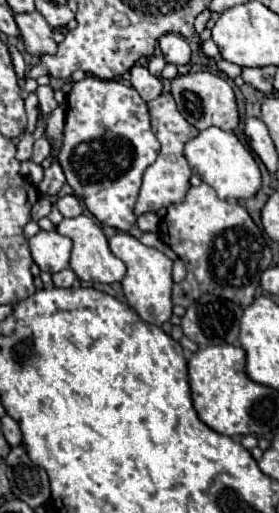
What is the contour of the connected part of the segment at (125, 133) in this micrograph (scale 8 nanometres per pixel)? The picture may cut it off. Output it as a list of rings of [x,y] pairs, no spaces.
[[[86,76],[72,84],[66,96],[64,144],[58,160],[74,196],[108,226],[128,232],[136,224],[134,204],[142,184],[142,172],[156,160],[160,144],[150,130],[150,114],[138,92],[118,80]]]

